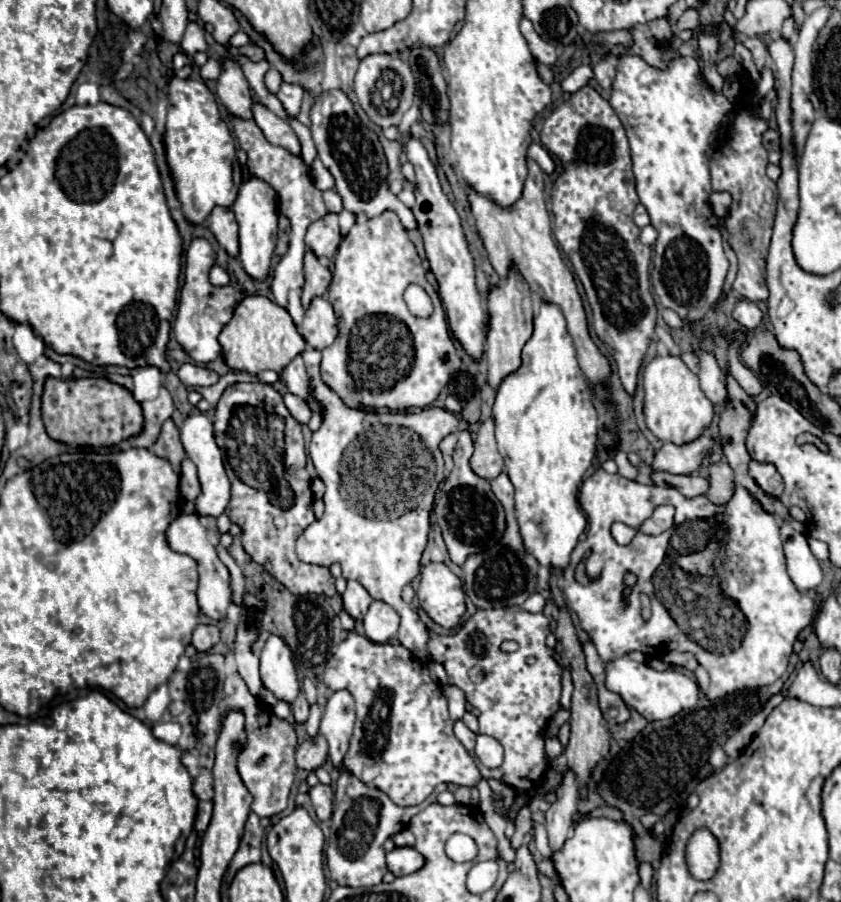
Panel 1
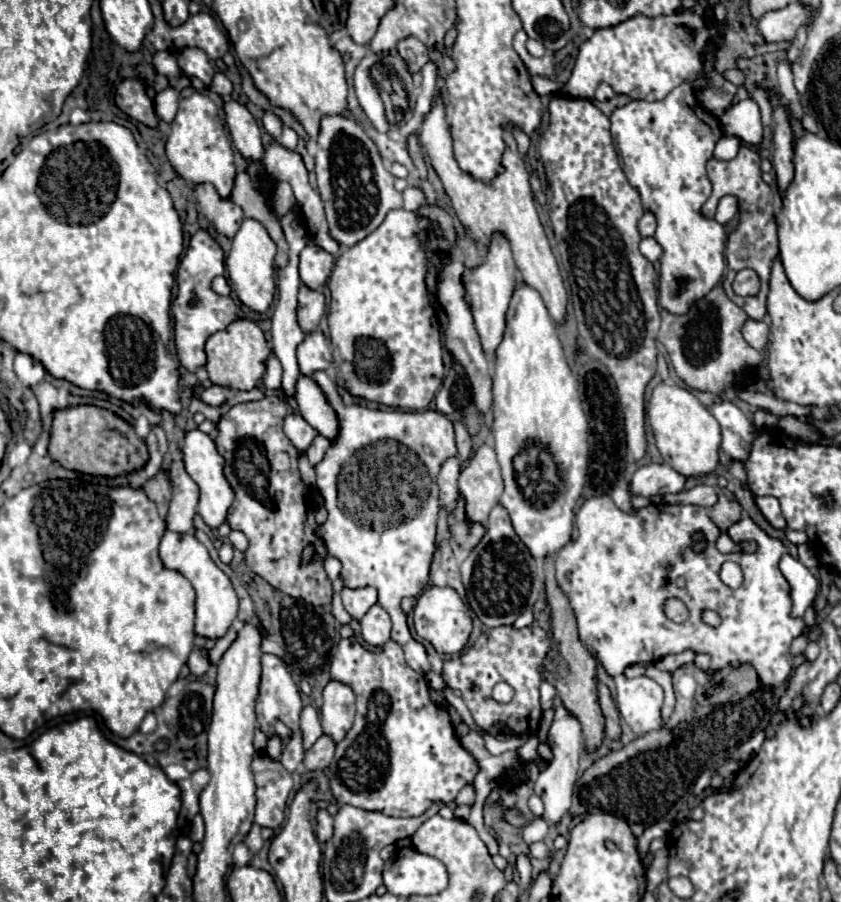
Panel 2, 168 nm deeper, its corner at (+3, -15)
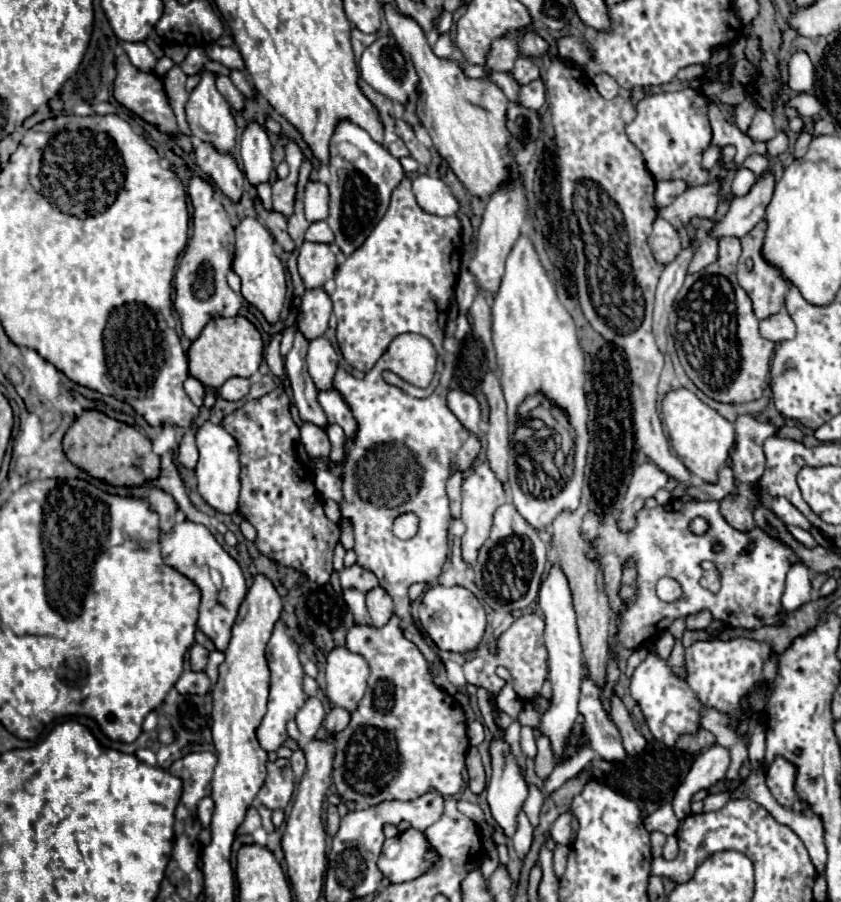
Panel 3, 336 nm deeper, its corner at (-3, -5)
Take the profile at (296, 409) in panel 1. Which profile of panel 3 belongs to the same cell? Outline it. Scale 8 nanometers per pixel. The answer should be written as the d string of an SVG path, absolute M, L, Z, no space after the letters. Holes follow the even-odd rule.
M302 424L300 428L300 440L308 452L310 458L314 460L328 460L330 456L330 440L326 432L314 424Z

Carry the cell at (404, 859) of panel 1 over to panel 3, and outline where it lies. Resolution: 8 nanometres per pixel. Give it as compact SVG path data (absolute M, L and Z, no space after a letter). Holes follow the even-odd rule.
M418 830L400 832L394 838L386 838L382 844L378 868L390 882L408 882L424 874L432 866L432 852L426 848L426 840Z

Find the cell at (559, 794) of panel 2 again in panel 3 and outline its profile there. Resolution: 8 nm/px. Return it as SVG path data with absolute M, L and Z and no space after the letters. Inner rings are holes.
M552 562L552 566L548 568L548 572L542 578L538 604L546 618L544 642L548 648L548 680L552 682L552 690L554 690L550 710L546 710L546 714L542 716L540 732L550 738L554 756L560 762L562 750L572 738L574 720L578 716L578 698L580 698L580 680L584 674L584 660L582 660L582 646L580 646L580 638L578 638L576 612L572 606L570 586L568 586L568 580L558 562Z

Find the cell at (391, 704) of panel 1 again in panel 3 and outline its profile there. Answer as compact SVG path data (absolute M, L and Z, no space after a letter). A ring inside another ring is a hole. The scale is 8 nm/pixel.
M392 618L382 628L352 626L346 634L346 648L362 654L370 664L368 690L352 712L350 724L336 734L338 750L334 758L334 786L342 800L350 800L362 808L376 806L384 800L416 800L428 790L436 790L442 796L456 796L462 790L462 768L468 750L466 716L462 706L454 704L454 698L440 690L428 670L428 662L422 652L402 636L400 618Z

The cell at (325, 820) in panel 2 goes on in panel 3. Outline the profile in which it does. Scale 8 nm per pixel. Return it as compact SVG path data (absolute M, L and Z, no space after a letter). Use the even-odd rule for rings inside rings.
M330 806L330 808L328 808L328 816L326 816L326 828L328 828L328 834L334 836L334 834L338 832L338 826L340 826L338 810L336 810L336 806Z

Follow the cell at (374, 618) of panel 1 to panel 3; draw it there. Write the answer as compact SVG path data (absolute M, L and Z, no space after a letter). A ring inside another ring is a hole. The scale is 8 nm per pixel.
M378 586L366 594L366 608L368 608L368 614L374 622L374 626L380 628L390 620L392 612L394 612L394 602L392 602L390 594Z

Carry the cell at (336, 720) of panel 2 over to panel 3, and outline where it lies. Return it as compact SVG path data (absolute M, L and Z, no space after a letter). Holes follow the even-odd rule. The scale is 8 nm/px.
M338 646L328 654L326 664L326 696L330 704L346 710L356 710L366 692L370 668L364 656L350 652L346 646Z

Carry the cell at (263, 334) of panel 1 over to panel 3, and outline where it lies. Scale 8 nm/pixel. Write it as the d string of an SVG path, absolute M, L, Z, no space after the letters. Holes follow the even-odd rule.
M242 316L234 318L212 318L200 336L190 342L188 348L188 374L200 380L204 386L220 388L228 378L242 376L250 378L258 372L262 362L262 338L260 332Z

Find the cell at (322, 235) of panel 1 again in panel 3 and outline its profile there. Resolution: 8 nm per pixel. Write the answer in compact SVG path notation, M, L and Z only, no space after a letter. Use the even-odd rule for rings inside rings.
M304 242L300 248L300 256L298 256L298 270L304 280L306 290L322 288L326 280L334 276L336 258L330 252L328 244Z

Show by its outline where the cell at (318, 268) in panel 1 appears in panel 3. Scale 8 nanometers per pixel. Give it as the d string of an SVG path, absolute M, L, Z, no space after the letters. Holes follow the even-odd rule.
M322 288L306 290L306 294L302 296L298 318L296 318L298 330L308 340L320 338L328 330L330 314L332 314L332 302L328 294Z

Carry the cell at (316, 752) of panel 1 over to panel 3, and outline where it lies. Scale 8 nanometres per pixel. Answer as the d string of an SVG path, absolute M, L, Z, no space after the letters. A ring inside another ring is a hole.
M334 706L330 710L330 714L326 716L326 722L324 722L324 726L328 730L328 736L334 736L340 730L344 730L348 726L348 722L350 722L350 712L340 708L340 706Z

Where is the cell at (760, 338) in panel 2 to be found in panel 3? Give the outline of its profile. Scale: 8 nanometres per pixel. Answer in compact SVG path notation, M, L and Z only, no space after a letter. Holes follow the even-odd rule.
M782 308L778 314L760 322L760 334L772 342L782 342L796 336L796 326L790 314Z

